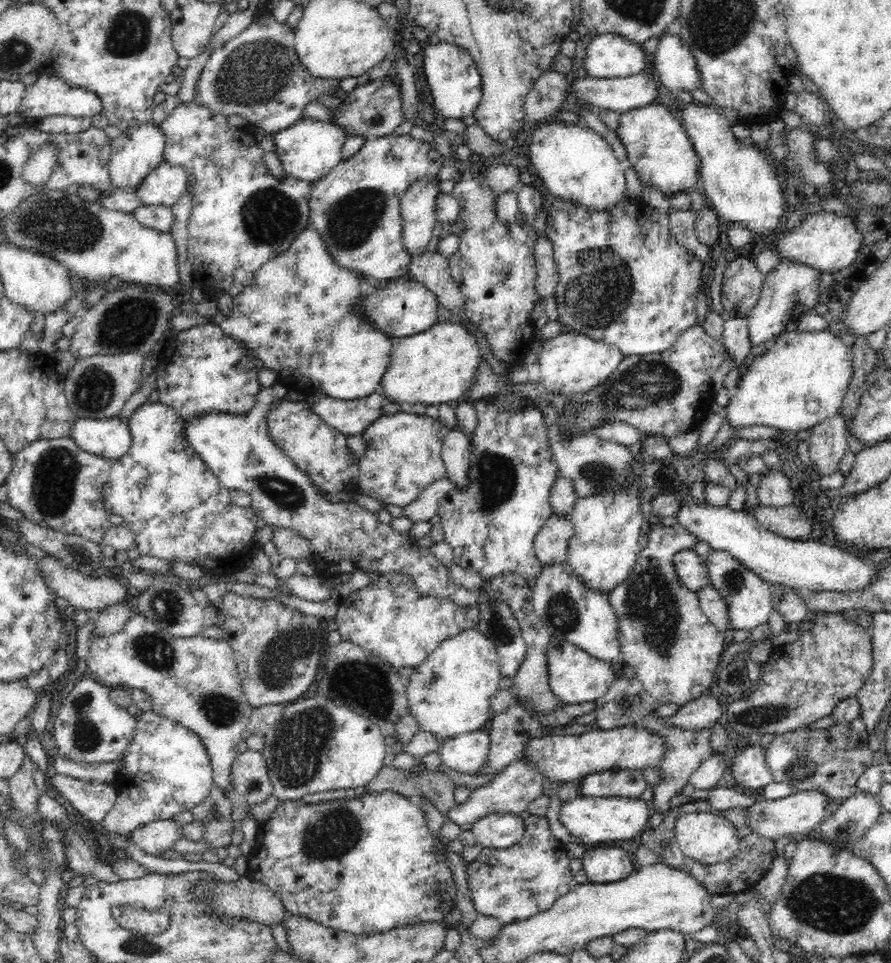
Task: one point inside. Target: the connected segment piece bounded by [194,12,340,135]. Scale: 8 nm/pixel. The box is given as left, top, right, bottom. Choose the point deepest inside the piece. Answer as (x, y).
(257, 74)

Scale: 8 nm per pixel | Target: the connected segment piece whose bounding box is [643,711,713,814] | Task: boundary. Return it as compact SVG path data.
M657 712L651 713L647 721L643 724L644 729L660 735L665 740L665 754L662 760L659 760L658 772L660 772L660 780L658 784L654 786L654 797L652 798L652 805L656 809L656 812L662 812L662 814L668 813L671 809L670 800L672 797L681 794L684 786L689 784L689 778L692 773L704 762L713 755L710 748L709 736L712 735L712 728L703 730L682 730L675 726L667 726L664 722L664 718L660 717Z

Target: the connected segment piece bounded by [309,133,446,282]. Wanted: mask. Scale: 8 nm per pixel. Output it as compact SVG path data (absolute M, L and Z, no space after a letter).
M410 133L368 139L358 152L340 161L322 180L314 183L309 203L310 226L320 234L334 261L346 269L354 269L366 282L372 278L388 281L407 278L412 256L407 254L402 243L401 199L419 179L439 183L438 173L444 162L446 158L434 145L414 139Z

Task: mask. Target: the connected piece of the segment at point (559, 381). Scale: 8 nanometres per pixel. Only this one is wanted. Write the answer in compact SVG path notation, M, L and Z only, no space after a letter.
M565 330L543 342L539 352L539 381L548 389L560 395L575 395L588 392L602 384L622 362L625 356L614 345L594 340L581 332Z

